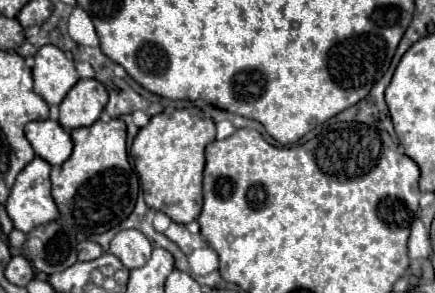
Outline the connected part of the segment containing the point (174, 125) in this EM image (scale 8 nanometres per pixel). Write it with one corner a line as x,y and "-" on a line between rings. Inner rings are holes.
194,107
176,109
172,114
156,114
150,124
136,134
130,154
140,174
144,200
150,208
168,214
178,224
188,224
202,210
202,170
204,148
216,138
216,124
210,118
194,116

